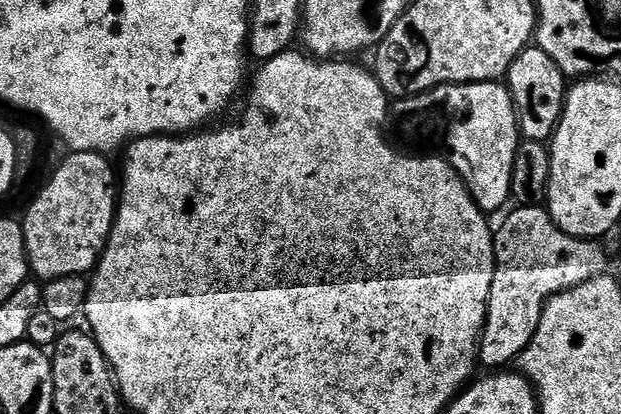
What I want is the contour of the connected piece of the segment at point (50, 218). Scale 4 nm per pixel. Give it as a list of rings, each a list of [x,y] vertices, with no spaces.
[[[72,152],[67,156],[71,157],[60,163],[59,170],[48,179],[47,186],[28,207],[27,218],[21,221],[27,264],[30,272],[43,281],[90,274],[99,264],[103,248],[107,245],[107,236],[111,234],[111,225],[115,222],[117,173],[111,170],[108,158],[101,153]]]

